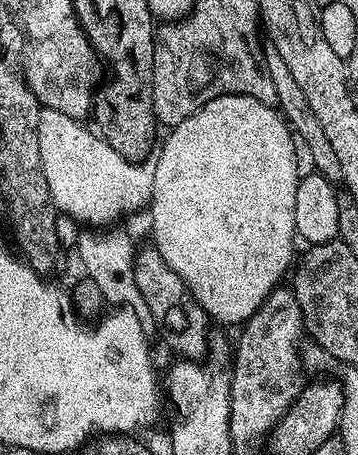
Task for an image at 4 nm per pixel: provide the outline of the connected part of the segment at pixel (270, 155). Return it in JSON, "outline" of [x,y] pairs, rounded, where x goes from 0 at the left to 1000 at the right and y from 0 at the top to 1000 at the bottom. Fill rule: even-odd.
{"outline":[[[615,209],[578,231],[567,231],[534,257],[522,257],[489,281],[469,290],[472,299],[447,316],[427,358],[427,525],[425,541],[455,556],[455,574],[511,609],[522,635],[545,653],[545,662],[603,712],[662,710],[682,714],[704,692],[735,670],[740,655],[774,637],[785,613],[810,593],[821,576],[818,525],[832,523],[830,497],[824,495],[824,415],[830,413],[832,389],[827,385],[824,319],[818,316],[821,290],[804,270],[796,268],[782,242],[749,226],[726,226],[698,209]]]}

